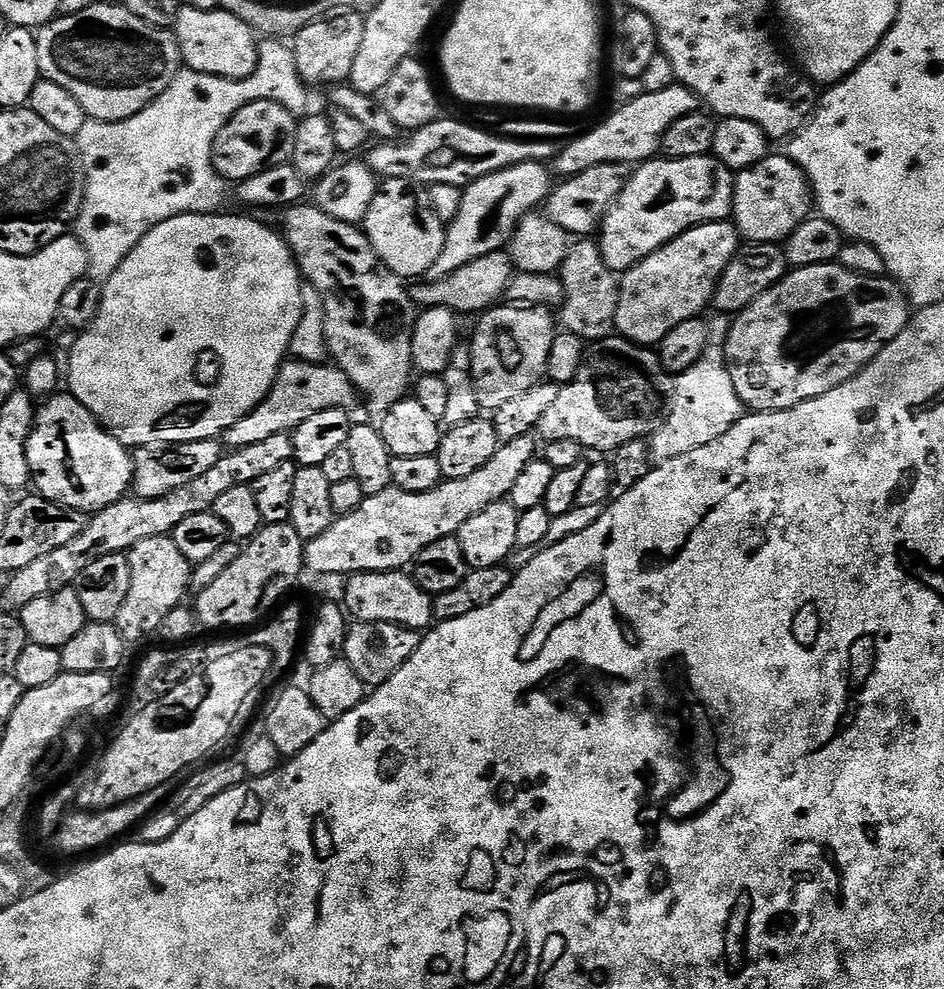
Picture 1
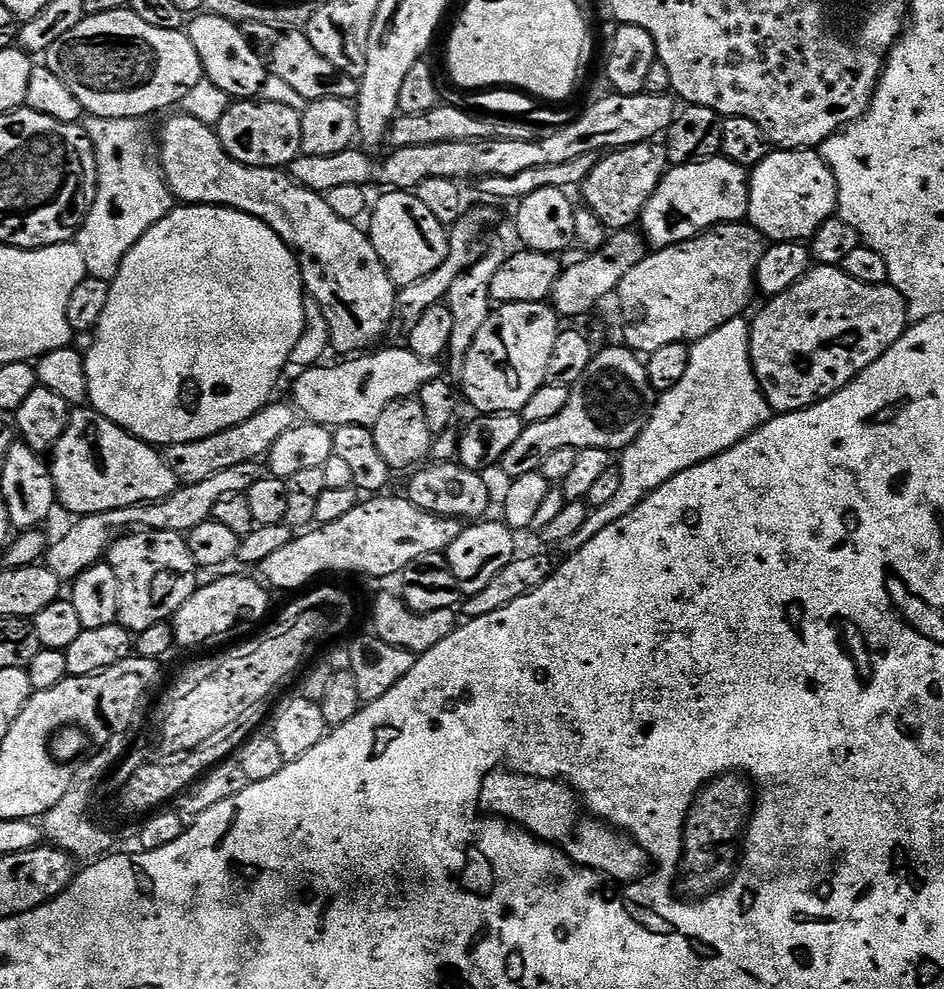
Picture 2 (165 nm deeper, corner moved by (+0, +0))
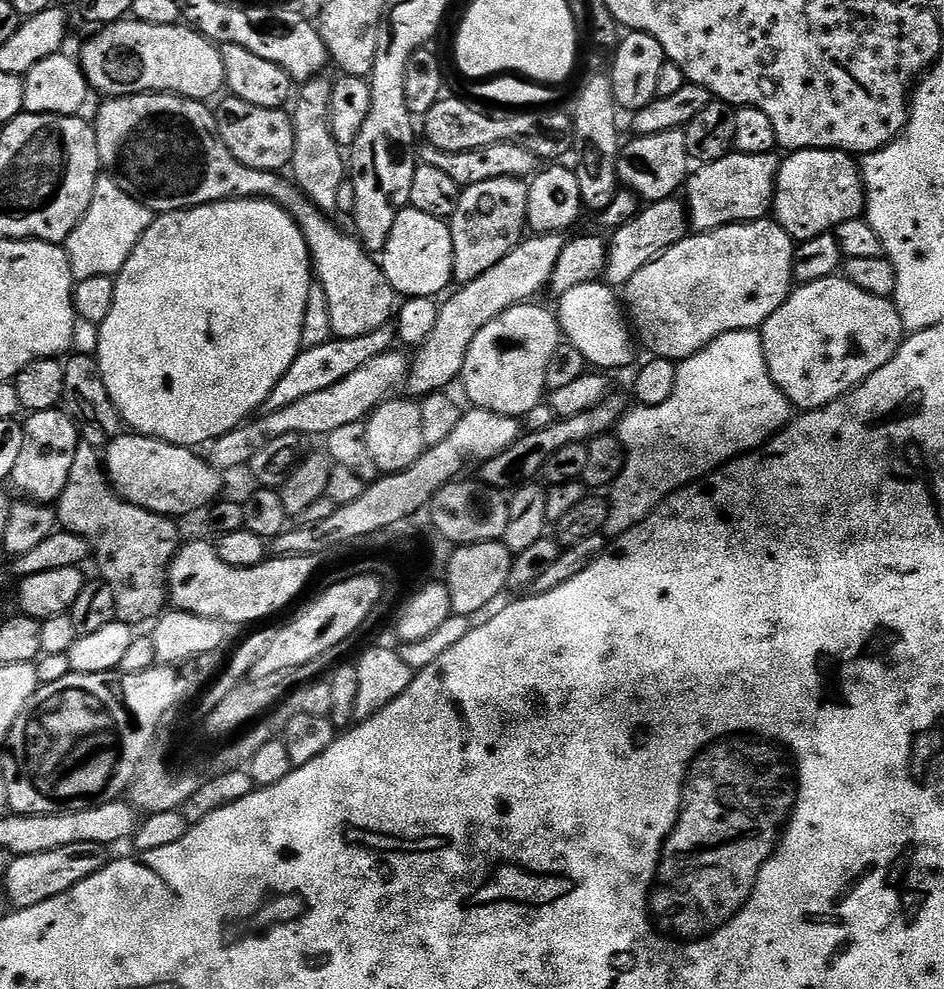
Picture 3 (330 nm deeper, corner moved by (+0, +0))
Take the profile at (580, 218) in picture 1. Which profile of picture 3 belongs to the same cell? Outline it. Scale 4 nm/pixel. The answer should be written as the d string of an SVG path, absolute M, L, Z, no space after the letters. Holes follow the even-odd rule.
M683 131L663 132L649 136L636 136L620 149L616 163L616 176L621 185L633 196L644 202L670 200L677 195L676 191L685 187L690 175L690 161L686 154L686 142Z

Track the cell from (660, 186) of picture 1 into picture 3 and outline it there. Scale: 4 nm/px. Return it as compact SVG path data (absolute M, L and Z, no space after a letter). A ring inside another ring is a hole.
M735 150L718 162L697 167L686 181L686 211L691 227L697 233L712 232L728 224L765 219L774 204L779 169L780 160L773 153L742 154Z

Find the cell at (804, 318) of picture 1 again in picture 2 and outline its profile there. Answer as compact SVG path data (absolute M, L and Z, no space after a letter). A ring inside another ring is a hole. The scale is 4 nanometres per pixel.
M825 264L809 268L806 275L797 284L790 286L790 290L771 297L765 304L768 305L750 320L752 325L750 354L752 355L752 368L756 372L760 388L763 389L768 404L771 405L773 413L776 414L800 412L804 408L809 408L826 398L830 398L838 390L842 390L848 385L858 374L862 374L862 370L866 370L875 360L882 358L882 354L886 354L886 350L890 350L890 346L894 346L894 342L898 342L898 338L902 338L902 334L910 327L908 304L904 301L903 294L892 287L891 283L867 284L866 282L858 282L858 278L850 278L850 274L846 274L843 267L831 268Z

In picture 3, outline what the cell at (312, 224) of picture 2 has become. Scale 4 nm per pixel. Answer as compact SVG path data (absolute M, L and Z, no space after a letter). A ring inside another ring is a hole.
M147 92L137 96L114 96L103 101L96 112L94 127L98 142L100 167L116 181L116 185L130 194L139 204L145 204L154 214L184 212L187 208L197 208L203 204L217 204L223 200L273 200L279 208L285 208L302 230L304 241L308 243L308 254L312 257L315 279L326 294L330 306L333 337L345 340L358 338L378 330L393 319L398 308L398 293L390 286L375 259L366 251L355 235L347 236L339 232L328 221L329 217L304 196L299 186L287 175L279 172L250 170L242 166L226 150L226 142L218 134L216 117L207 103L188 100L184 96Z

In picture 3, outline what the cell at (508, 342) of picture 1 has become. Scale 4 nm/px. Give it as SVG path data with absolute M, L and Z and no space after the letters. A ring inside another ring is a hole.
M536 302L514 306L494 318L494 322L482 326L482 330L478 330L478 338L470 342L462 373L462 385L464 384L464 392L468 395L469 405L485 408L503 416L527 417L528 412L534 410L534 406L541 403L545 395L546 366L550 366L550 357L561 343L559 319L553 313L551 316L546 309L539 308Z

